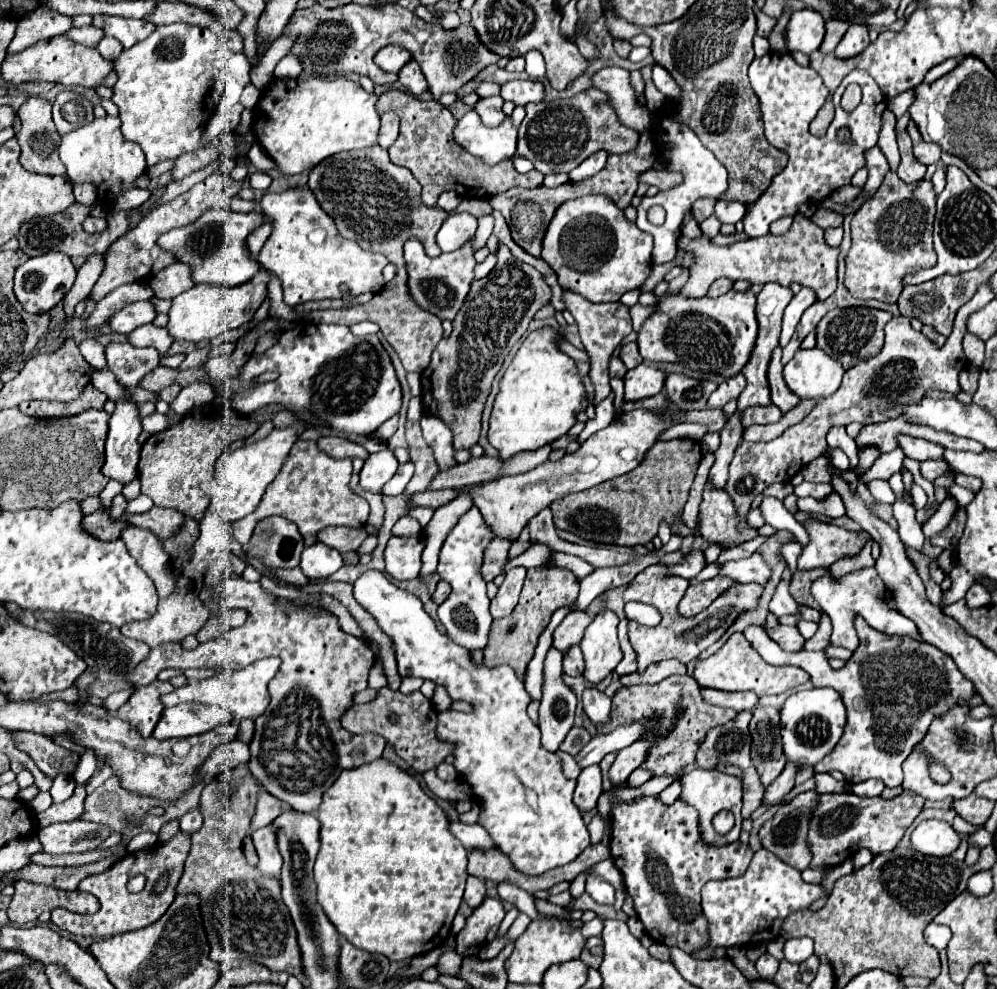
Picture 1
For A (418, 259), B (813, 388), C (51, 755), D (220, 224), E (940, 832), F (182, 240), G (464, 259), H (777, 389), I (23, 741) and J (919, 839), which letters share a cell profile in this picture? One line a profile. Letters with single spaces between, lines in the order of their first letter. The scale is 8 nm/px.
A G
B
C I
D F
E J
H

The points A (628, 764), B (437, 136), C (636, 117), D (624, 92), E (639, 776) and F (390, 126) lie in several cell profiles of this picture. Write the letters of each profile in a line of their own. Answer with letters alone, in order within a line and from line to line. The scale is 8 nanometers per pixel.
A
B
C D
E
F

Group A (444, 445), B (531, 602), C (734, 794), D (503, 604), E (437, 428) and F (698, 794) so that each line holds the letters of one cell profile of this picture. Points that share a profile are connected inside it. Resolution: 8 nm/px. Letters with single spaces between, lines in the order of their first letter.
A E
B
C F
D

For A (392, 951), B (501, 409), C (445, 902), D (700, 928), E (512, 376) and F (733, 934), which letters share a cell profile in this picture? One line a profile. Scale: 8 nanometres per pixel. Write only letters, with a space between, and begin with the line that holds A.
A C
B E
D
F

